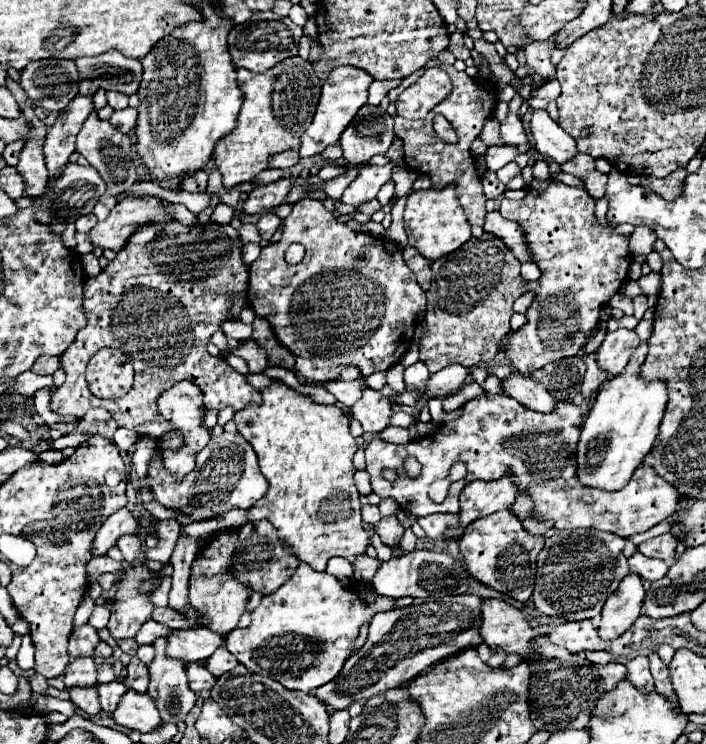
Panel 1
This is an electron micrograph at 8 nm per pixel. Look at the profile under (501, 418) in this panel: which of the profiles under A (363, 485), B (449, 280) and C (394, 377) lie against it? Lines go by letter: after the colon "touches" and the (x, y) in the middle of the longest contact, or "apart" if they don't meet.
A: touches (369, 479)
B: apart
C: apart

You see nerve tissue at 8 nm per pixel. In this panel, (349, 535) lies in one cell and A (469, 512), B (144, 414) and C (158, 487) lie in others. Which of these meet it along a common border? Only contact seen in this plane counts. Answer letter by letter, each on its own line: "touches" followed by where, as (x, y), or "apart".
A: apart
B: touches (252, 402)
C: touches (258, 465)

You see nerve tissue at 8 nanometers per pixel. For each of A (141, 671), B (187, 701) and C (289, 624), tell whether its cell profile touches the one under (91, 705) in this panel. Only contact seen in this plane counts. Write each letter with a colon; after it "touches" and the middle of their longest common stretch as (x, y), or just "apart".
A: apart
B: apart
C: apart

